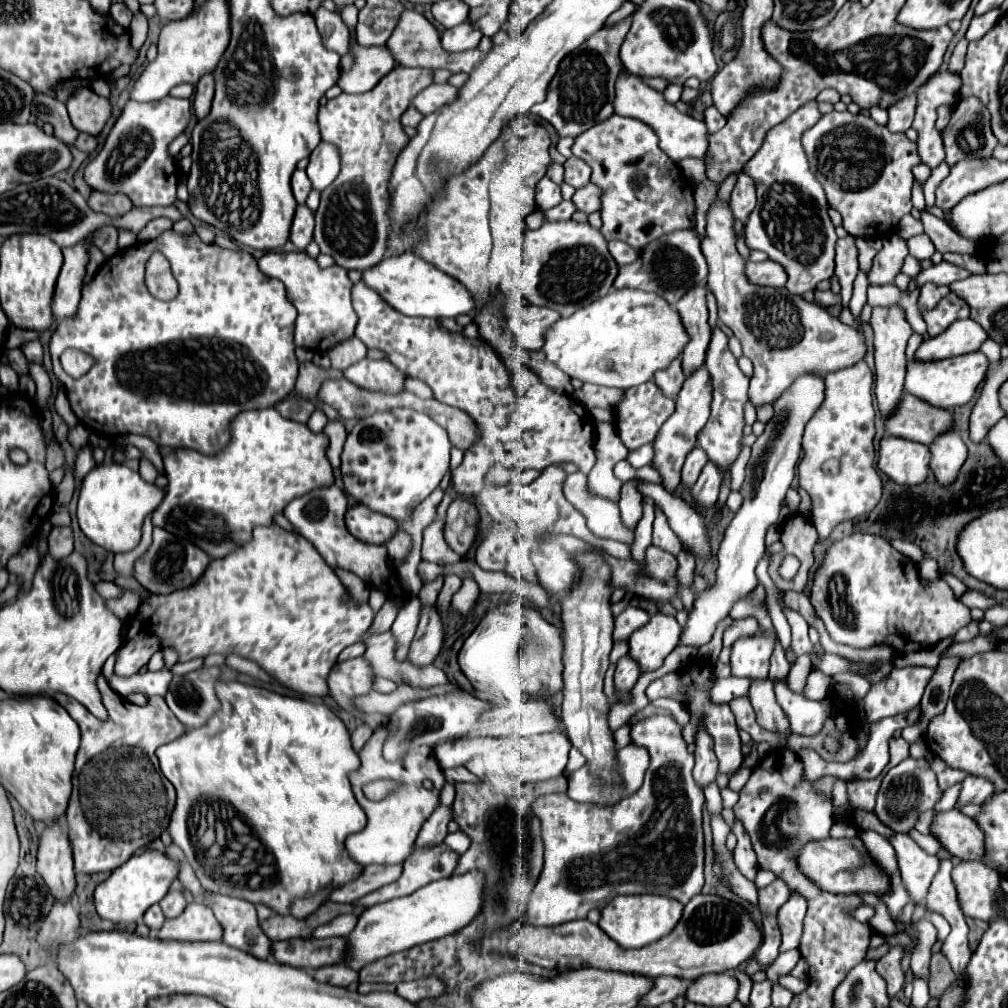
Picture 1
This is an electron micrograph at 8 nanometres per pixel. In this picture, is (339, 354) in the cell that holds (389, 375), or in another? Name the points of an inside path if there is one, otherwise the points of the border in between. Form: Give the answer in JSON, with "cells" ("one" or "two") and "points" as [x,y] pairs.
{"cells":"two","points":[[343,371],[346,370],[346,368],[352,366],[352,364],[356,364],[356,362],[359,362],[360,360],[363,360],[367,357]]}

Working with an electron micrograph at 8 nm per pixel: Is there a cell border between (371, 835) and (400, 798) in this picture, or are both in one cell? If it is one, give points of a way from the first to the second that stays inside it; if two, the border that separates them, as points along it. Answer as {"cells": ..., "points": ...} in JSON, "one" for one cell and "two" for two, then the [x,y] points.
{"cells":"one","points":[[396,823]]}

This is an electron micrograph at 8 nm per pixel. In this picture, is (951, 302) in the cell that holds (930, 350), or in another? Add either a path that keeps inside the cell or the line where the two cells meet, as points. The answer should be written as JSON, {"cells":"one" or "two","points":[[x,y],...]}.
{"cells":"two","points":[[931,337],[939,336],[940,334],[942,334],[942,332],[945,332],[953,323],[956,323],[958,320],[970,317]]}

